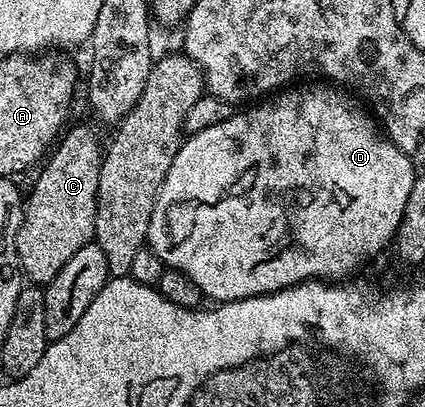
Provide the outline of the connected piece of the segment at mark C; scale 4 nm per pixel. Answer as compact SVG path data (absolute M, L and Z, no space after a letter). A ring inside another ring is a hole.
M78 124L67 127L64 135L55 143L52 151L41 165L42 173L36 179L36 188L32 189L24 200L22 225L16 234L16 250L20 271L27 281L34 286L45 286L64 270L68 258L80 250L80 246L94 240L96 226L96 206L98 205L98 183L100 166L104 155L103 145L98 145L98 136L90 128Z

